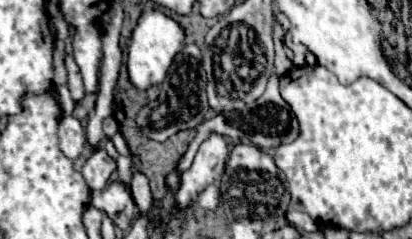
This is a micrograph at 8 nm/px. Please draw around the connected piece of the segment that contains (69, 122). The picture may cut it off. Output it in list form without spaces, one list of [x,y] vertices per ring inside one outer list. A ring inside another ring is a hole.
[[[65,116],[59,124],[59,142],[61,142],[61,150],[67,158],[75,160],[77,156],[81,156],[87,138],[85,138],[85,128],[79,120],[75,120],[73,116]]]

